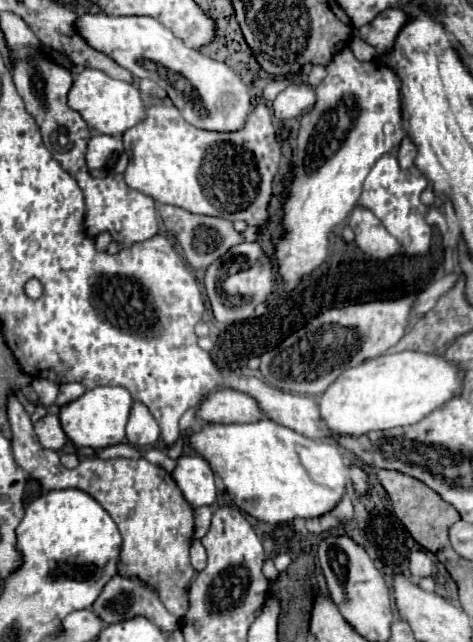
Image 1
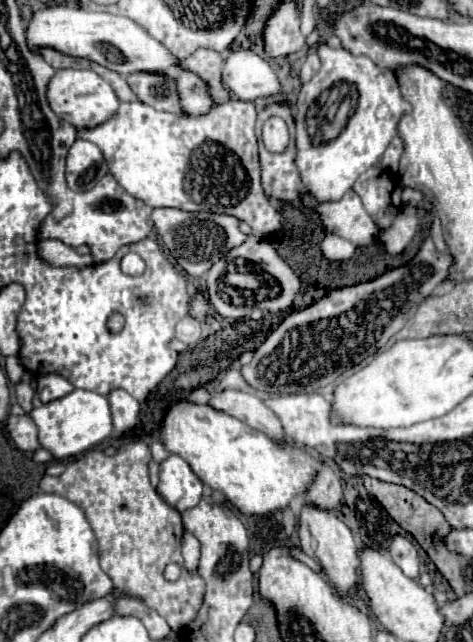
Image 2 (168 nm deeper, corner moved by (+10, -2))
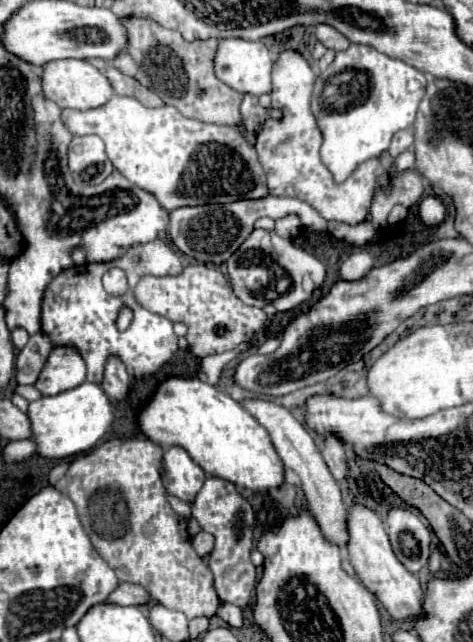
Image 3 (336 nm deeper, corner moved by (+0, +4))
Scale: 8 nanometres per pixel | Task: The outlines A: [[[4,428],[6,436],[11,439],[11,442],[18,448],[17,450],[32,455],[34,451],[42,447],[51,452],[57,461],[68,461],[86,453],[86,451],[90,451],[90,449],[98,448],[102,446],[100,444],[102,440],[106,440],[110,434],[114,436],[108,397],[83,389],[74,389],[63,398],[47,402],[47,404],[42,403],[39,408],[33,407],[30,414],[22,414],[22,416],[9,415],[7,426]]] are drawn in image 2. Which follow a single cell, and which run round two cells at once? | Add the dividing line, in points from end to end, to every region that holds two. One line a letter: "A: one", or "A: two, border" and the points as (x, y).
A: two, border (29, 414), (37, 427), (37, 438), (41, 446)

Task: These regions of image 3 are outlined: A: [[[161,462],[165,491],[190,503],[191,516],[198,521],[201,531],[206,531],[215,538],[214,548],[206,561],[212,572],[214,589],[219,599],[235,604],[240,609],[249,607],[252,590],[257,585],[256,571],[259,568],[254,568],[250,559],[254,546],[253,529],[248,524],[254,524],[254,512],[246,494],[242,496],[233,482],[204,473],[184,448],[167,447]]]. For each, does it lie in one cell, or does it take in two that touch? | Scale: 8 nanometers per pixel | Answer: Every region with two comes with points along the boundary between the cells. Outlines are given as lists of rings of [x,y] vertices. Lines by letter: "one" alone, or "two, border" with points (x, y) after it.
A: two, border (207, 475), (199, 490), (191, 505)

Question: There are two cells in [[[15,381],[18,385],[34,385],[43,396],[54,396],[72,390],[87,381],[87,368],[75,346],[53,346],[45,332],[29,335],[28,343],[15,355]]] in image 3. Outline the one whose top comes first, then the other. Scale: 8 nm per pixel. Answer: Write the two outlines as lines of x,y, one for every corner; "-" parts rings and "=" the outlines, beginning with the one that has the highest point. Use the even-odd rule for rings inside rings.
37,331
29,335
28,343
15,355
15,381
18,385
33,385
36,382
44,363
55,346
45,332
=
56,346
48,356
34,387
43,396
72,390
87,381
87,368
75,346

